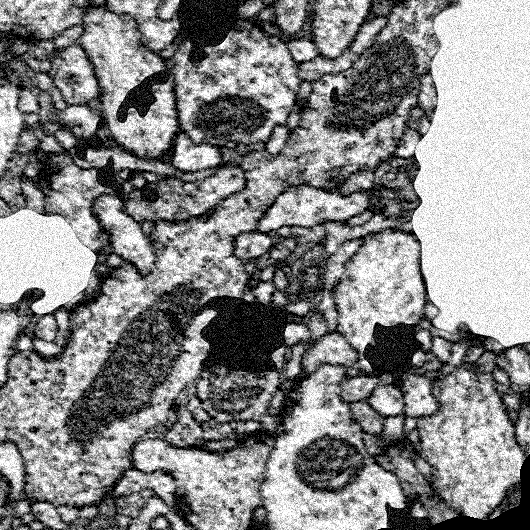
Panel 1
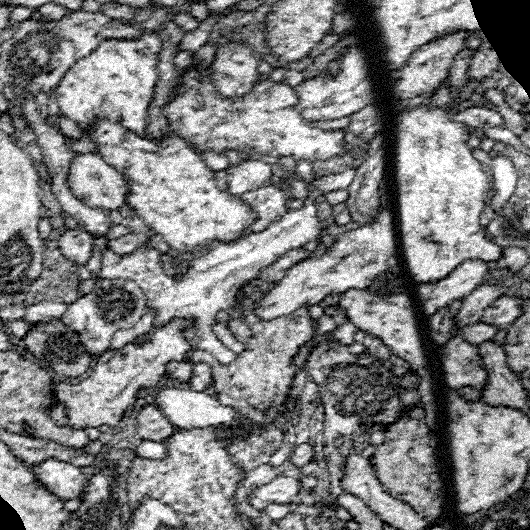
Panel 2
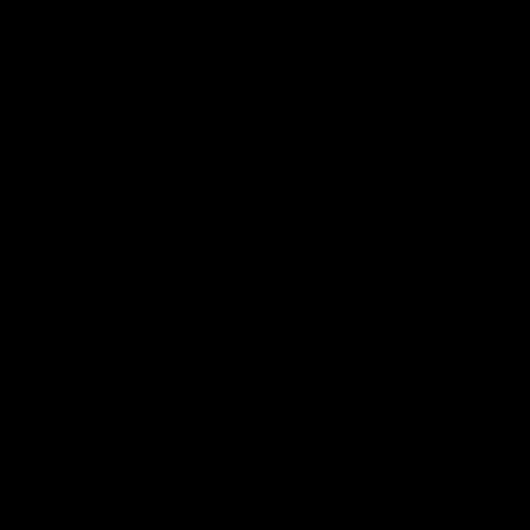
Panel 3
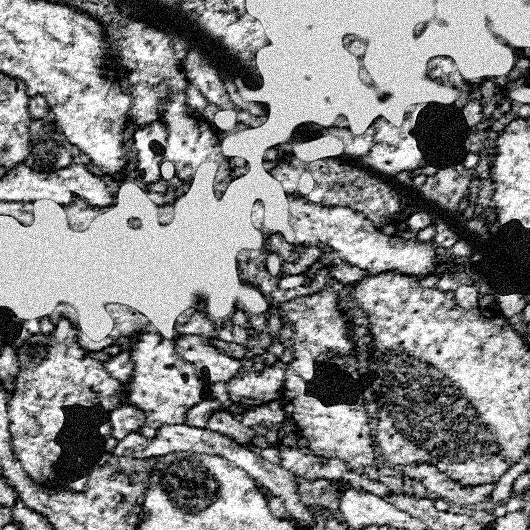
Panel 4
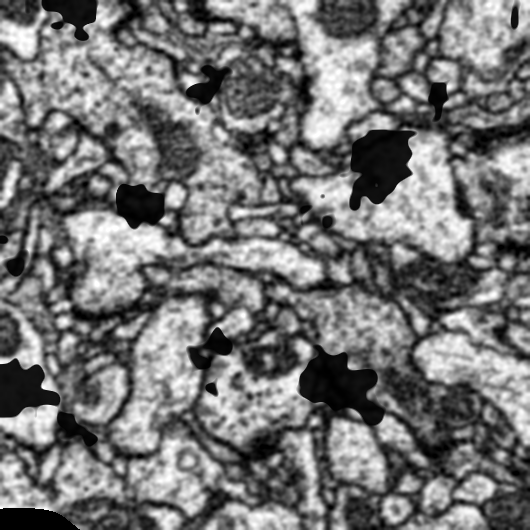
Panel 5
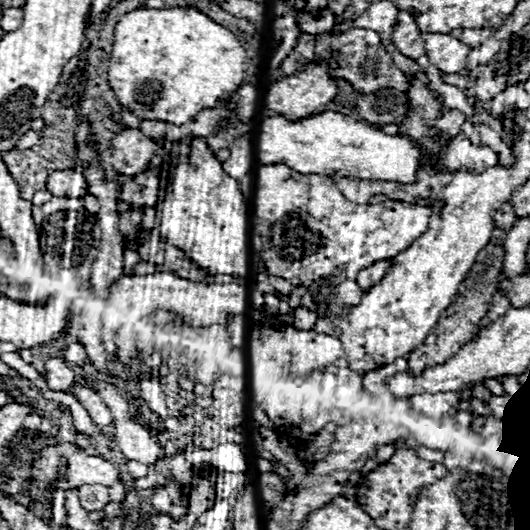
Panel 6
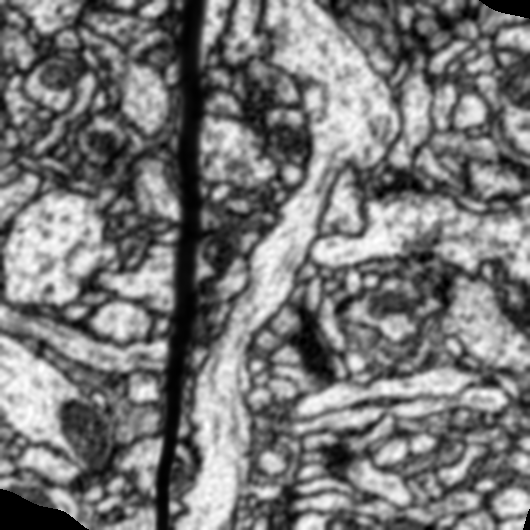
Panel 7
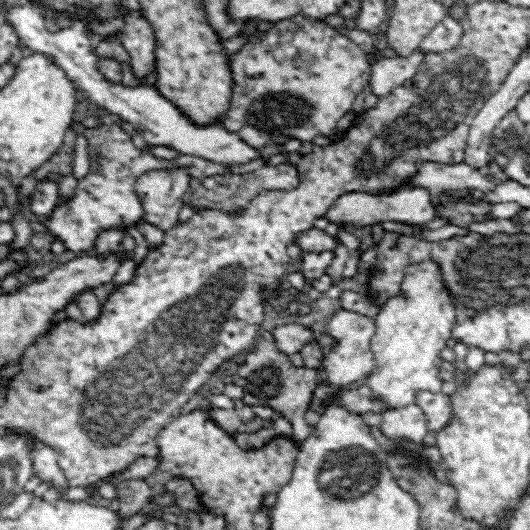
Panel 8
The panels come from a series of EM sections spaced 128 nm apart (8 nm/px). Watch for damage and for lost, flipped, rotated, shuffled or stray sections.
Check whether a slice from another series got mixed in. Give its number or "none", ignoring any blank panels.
none

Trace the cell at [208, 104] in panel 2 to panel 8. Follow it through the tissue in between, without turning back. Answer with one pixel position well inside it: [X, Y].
[295, 82]

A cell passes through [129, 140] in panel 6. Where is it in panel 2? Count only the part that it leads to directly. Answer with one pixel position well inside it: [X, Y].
[98, 185]

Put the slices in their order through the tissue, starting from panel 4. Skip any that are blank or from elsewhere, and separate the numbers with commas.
4, 8, 1, 5, 2, 7, 6

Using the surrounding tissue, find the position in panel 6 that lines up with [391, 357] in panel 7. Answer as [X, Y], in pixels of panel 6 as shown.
[204, 438]

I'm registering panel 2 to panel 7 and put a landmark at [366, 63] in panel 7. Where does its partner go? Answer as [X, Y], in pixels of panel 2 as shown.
[478, 198]

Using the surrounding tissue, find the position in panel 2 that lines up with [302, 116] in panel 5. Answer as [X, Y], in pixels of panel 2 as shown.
[387, 339]

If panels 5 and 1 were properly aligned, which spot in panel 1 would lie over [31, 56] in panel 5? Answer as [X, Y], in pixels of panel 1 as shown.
[16, 424]

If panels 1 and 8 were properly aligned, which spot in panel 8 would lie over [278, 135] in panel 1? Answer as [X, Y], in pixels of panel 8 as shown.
[338, 140]

